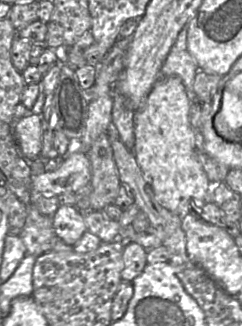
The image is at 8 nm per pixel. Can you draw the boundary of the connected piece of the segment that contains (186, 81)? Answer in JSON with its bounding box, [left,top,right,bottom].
[161,25,199,101]

